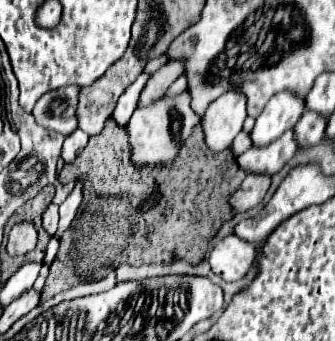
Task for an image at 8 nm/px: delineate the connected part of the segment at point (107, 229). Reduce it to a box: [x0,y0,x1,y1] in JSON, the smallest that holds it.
[41,120,245,302]

